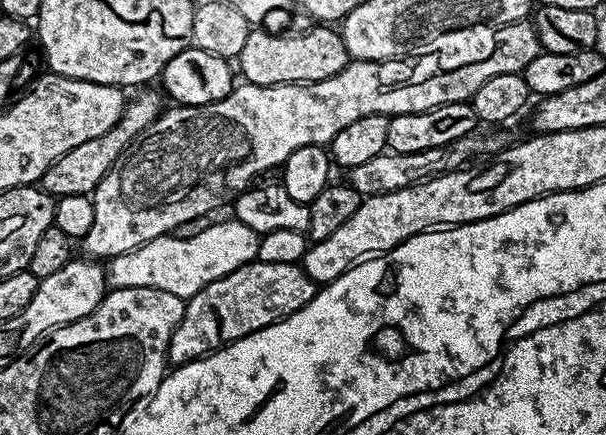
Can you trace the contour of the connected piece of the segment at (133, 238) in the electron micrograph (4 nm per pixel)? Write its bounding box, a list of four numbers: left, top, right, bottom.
[79,20,543,259]

